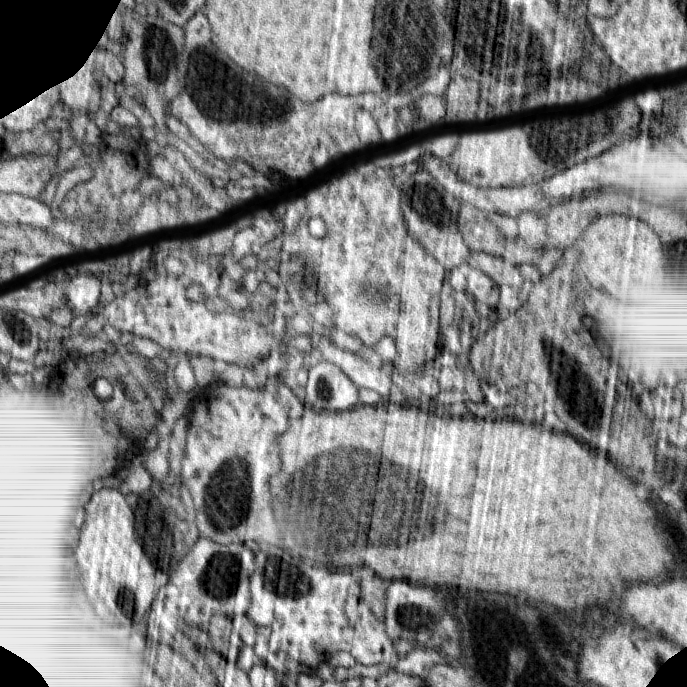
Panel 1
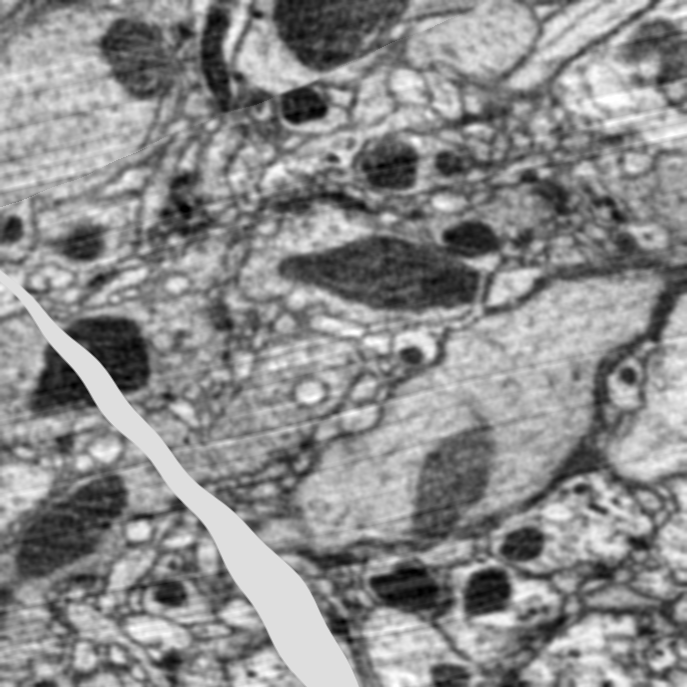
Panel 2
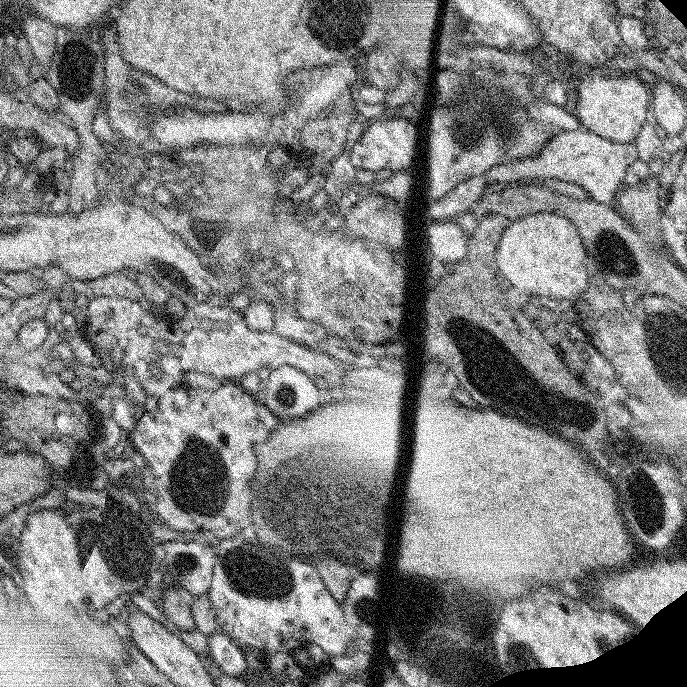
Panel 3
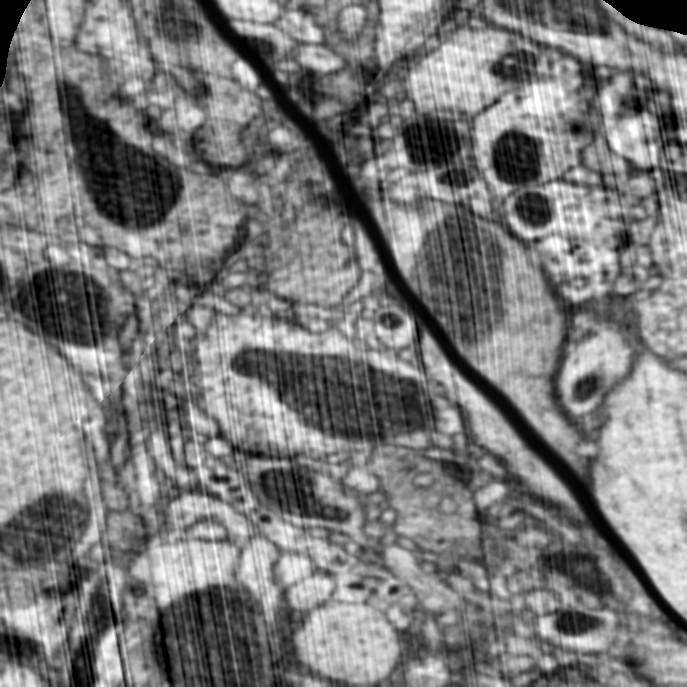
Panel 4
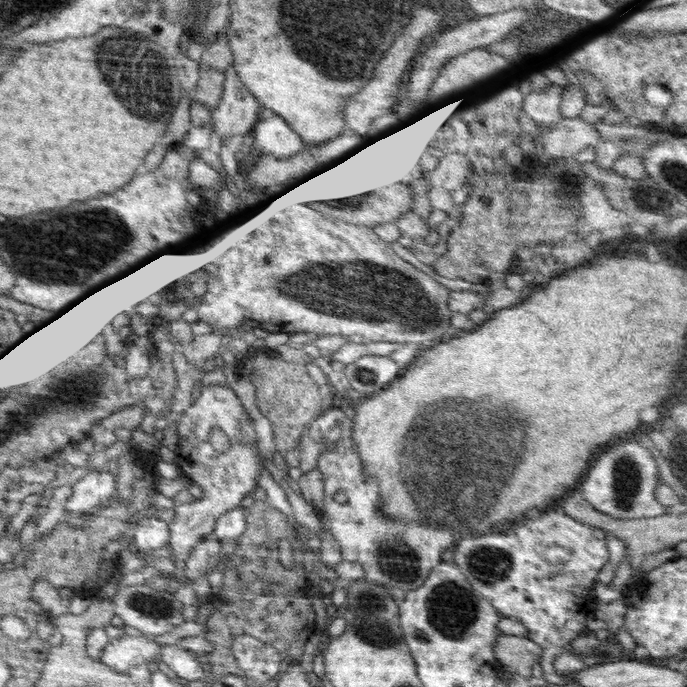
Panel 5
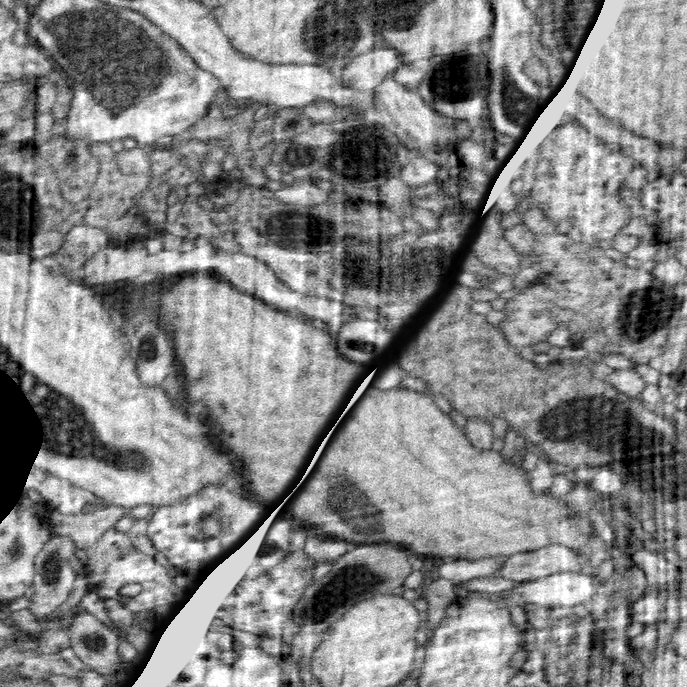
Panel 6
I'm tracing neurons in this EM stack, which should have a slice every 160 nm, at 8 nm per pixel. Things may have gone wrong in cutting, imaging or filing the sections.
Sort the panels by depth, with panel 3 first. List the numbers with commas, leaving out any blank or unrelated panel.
3, 1, 5, 4, 2, 6

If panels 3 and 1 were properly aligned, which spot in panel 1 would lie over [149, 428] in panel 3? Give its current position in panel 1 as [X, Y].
[195, 426]

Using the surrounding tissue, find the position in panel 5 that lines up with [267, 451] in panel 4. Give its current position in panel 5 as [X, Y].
[306, 210]

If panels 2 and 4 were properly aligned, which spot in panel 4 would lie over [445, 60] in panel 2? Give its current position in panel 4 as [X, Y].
[303, 606]

